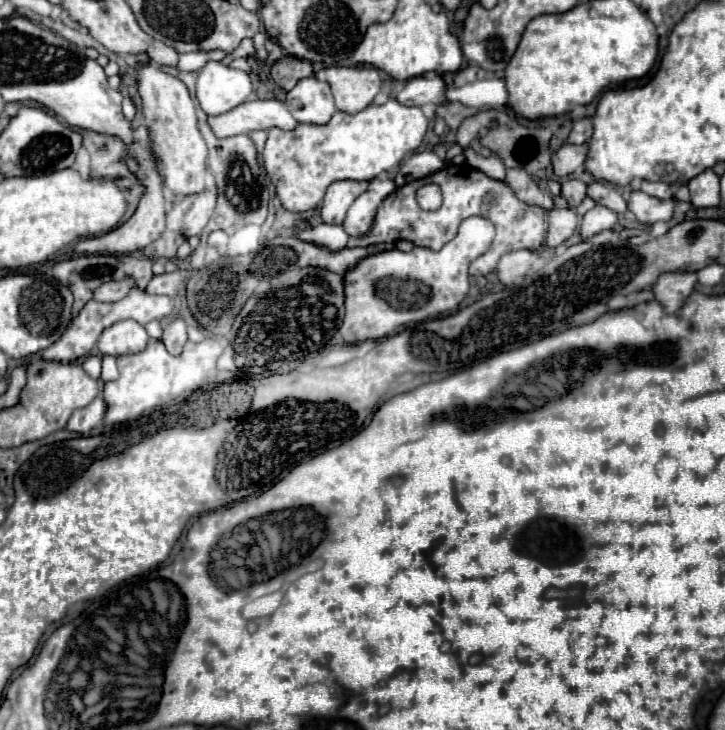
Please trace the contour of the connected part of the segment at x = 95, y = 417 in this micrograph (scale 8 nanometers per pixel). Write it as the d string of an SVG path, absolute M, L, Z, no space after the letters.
M98 396L92 404L88 404L86 408L80 408L78 412L72 414L72 418L68 420L68 428L88 436L90 430L96 428L104 420L104 414L106 414L106 402L102 400L102 396Z

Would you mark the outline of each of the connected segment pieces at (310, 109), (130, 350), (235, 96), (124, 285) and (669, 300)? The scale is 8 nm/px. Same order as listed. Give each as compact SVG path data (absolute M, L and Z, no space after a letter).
M314 76L300 80L286 94L286 106L298 122L320 124L320 126L328 124L332 114L336 112L330 84L320 82Z
M122 320L106 328L98 340L98 350L102 354L122 356L142 352L148 344L148 334L142 324L134 320Z
M210 60L196 82L196 98L208 116L224 114L248 100L252 82L248 72Z
M120 280L120 282L106 282L100 288L94 290L94 300L98 302L118 302L132 290L132 280Z
M696 272L662 274L652 286L652 290L654 290L654 298L662 304L664 312L674 314L690 296L694 284L696 284Z

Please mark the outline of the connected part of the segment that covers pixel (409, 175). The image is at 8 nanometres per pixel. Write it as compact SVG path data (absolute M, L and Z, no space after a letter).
M424 150L424 152L414 152L410 158L406 158L400 166L400 172L396 174L394 182L396 186L404 186L410 184L414 180L420 180L424 176L430 176L434 172L438 172L444 166L442 158L438 158L432 150Z

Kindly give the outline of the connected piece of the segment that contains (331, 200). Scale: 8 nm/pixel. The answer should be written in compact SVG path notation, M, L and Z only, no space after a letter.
M338 180L330 184L320 206L322 220L326 224L342 224L346 210L366 188L368 182L356 182L356 180Z

